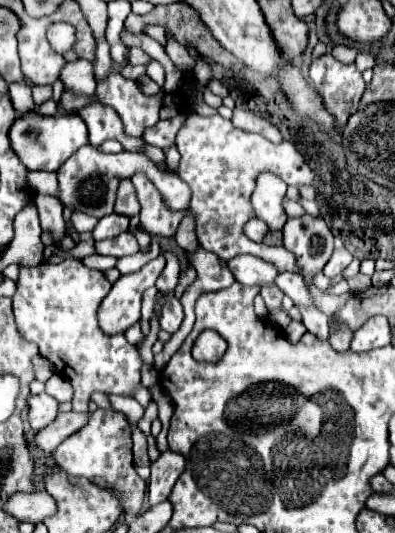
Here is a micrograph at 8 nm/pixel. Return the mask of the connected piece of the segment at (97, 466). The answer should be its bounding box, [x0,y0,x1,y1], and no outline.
[52,409,146,517]

